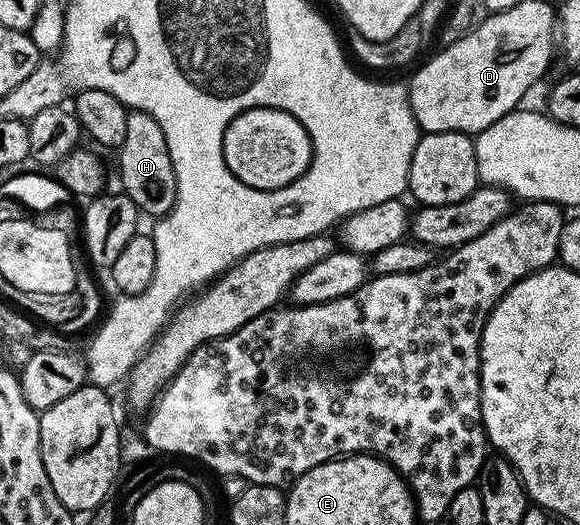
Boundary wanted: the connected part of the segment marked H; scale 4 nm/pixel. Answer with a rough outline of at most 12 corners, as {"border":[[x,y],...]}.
{"border":[[131,110],[117,147],[122,193],[144,215],[175,203],[161,124]]}

